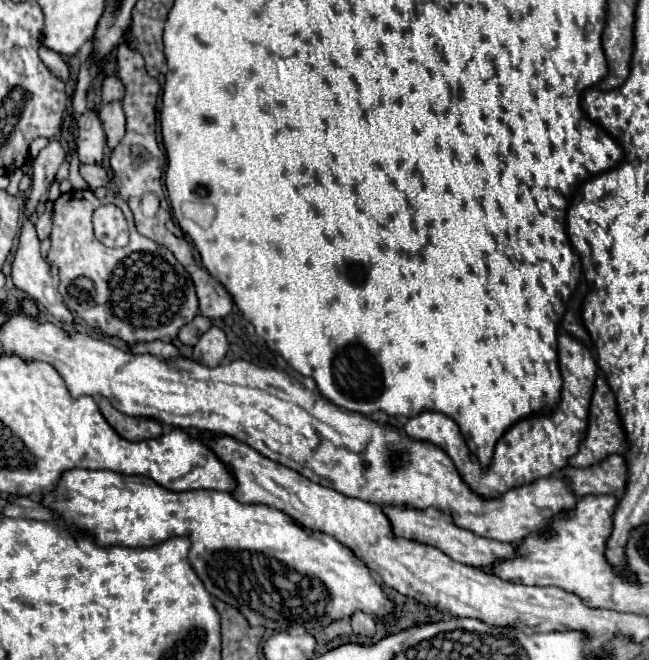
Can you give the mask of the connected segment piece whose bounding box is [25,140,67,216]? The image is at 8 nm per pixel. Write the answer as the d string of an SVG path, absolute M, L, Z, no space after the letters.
M51 140L33 160L33 176L31 176L33 186L31 186L31 194L27 200L27 210L25 210L27 216L35 210L35 204L39 204L39 200L47 194L51 182L55 180L57 168L63 164L66 156L67 150L61 146L61 142Z

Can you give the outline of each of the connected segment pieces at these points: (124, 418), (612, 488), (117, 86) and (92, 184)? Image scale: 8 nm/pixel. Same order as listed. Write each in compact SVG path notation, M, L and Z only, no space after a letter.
M99 398L99 410L105 416L105 420L117 430L117 434L125 440L147 440L147 438L159 438L161 436L161 424L157 420L149 418L133 418L127 414L121 414L111 406L107 398Z
M613 454L607 460L589 466L589 468L565 468L559 476L567 476L575 494L583 496L601 496L613 494L621 498L627 484L627 460L625 456Z
M105 76L103 88L101 88L101 102L109 104L109 102L115 102L115 100L123 100L123 92L125 92L125 88L123 88L119 78Z
M81 164L79 166L79 174L83 176L83 180L89 184L89 190L97 190L99 186L105 186L109 182L107 178L107 172L103 166L87 166L87 164Z

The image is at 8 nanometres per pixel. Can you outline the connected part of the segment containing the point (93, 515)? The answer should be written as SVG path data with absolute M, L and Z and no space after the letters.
M69 470L63 474L59 486L55 492L47 494L45 500L43 500L45 506L57 510L61 516L63 516L63 522L65 524L73 524L75 528L79 528L81 532L87 532L89 536L95 538L95 542L99 546L111 546L111 544L117 544L117 546L155 546L163 540L169 540L171 536L187 536L191 540L191 554L197 552L197 576L201 578L203 586L207 588L207 592L213 596L213 598L219 598L223 600L225 604L233 606L233 608L239 608L239 612L243 612L245 620L251 624L251 626L265 626L273 632L285 632L289 630L289 626L293 624L299 624L303 626L305 630L321 630L325 626L329 626L331 622L335 620L341 620L341 618L349 618L353 616L355 612L365 612L373 618L387 618L387 616L395 616L395 602L385 596L381 584L377 582L377 578L373 576L373 572L347 548L343 546L341 542L337 542L333 536L329 534L323 534L323 532L315 532L315 530L307 530L303 528L301 524L297 524L295 520L291 520L291 516L279 512L277 508L271 508L271 506L265 506L265 504L241 504L239 500L235 500L229 492L219 492L219 490L189 490L189 492L173 492L173 490L167 490L159 484L155 484L151 478L147 476L123 476L123 474L117 474L117 472L111 472L111 470Z

